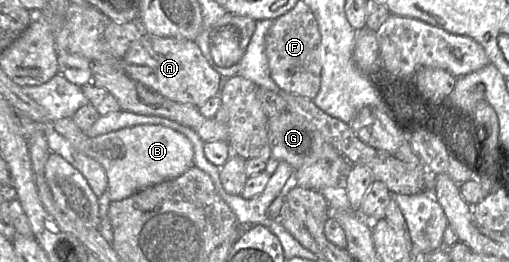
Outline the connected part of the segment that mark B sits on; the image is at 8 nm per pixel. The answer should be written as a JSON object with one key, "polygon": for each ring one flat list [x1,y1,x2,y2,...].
{"polygon":[[72,117,61,118,54,122,57,132,67,138,81,152,99,162,104,168,108,180,108,193,113,201,121,201,146,188,164,181,175,179,194,166,194,147,182,133,163,125,136,125,116,130,105,135,91,138,74,122]]}

